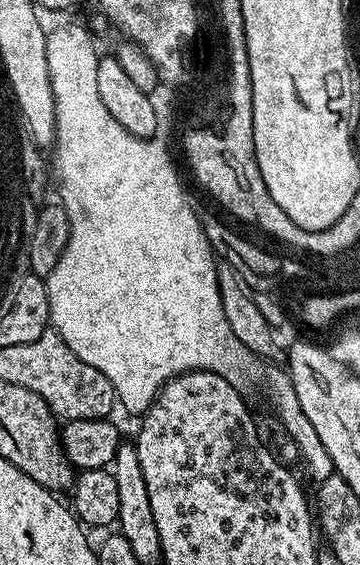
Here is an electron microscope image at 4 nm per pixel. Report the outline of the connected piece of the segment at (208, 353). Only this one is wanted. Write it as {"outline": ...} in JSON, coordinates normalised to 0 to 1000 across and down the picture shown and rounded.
{"outline":[[[181,41],[172,48],[158,48],[150,55],[139,53],[128,60],[125,78],[131,80],[131,119],[142,129],[142,154],[153,172],[153,207],[158,209],[158,244],[142,267],[147,273],[147,281],[142,274],[142,303],[153,312],[153,335],[158,327],[158,338],[169,343],[164,358],[178,366],[197,398],[186,441],[175,448],[175,455],[164,455],[147,481],[125,494],[144,584],[169,591],[175,604],[186,604],[186,611],[197,611],[197,618],[222,635],[242,639],[242,646],[264,646],[264,653],[275,653],[275,660],[286,660],[286,667],[297,667],[297,674],[308,674],[322,712],[333,719],[339,713],[364,733],[381,735],[378,738],[400,736],[403,726],[425,715],[425,708],[447,692],[447,683],[467,671],[481,671],[522,657],[597,660],[608,667],[619,667],[619,674],[639,678],[656,692],[672,696],[689,694],[689,685],[717,685],[728,703],[747,712],[750,724],[769,733],[783,759],[803,768],[794,772],[825,791],[833,818],[847,818],[847,827],[858,832],[858,841],[869,851],[919,844],[931,837],[919,802],[908,802],[908,795],[897,795],[897,781],[886,781],[875,773],[875,759],[864,759],[864,745],[853,745],[853,738],[831,724],[831,703],[819,703],[819,681],[808,681],[800,655],[781,651],[778,657],[769,650],[744,650],[736,644],[744,641],[728,630],[697,625],[697,618],[686,618],[686,611],[675,611],[675,604],[664,604],[664,596],[653,596],[653,589],[642,589],[642,575],[631,575],[631,561],[619,561],[619,533],[608,533],[608,497],[603,496],[608,465],[569,418],[567,405],[558,402],[550,377],[544,381],[536,375],[536,366],[525,361],[511,335],[503,333],[503,317],[492,312],[489,299],[481,297],[481,281],[469,276],[467,264],[453,255],[433,253],[433,244],[369,241],[342,221],[331,221],[317,207],[308,207],[308,200],[286,186],[286,177],[275,172],[267,135],[275,92],[269,94],[269,83],[258,78],[256,58],[214,41]]]}

